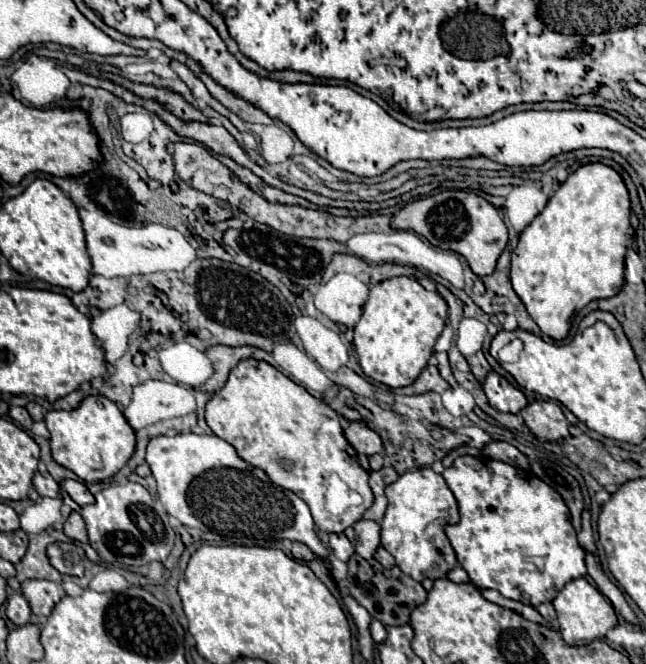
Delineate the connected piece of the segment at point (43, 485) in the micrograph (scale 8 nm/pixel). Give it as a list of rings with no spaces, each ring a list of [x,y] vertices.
[[[40,471],[34,475],[32,483],[42,497],[58,497],[58,493],[60,493],[60,485],[50,475],[42,475]]]

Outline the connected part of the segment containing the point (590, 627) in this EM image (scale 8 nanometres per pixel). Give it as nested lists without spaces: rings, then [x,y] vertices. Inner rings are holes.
[[[586,577],[572,579],[552,601],[558,613],[558,627],[568,645],[588,645],[592,639],[604,639],[608,629],[612,629],[618,623],[616,611],[612,603],[586,581]]]

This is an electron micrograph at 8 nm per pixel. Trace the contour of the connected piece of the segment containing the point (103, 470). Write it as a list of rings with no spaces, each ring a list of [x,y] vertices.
[[[90,395],[70,411],[50,411],[46,417],[52,457],[62,467],[74,471],[82,481],[106,481],[116,475],[134,455],[136,433],[128,425],[122,409],[104,395]]]

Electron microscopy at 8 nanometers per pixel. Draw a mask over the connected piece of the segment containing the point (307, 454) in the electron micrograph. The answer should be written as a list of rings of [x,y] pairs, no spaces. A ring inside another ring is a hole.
[[[244,359],[230,371],[224,387],[206,403],[206,423],[212,433],[228,441],[244,461],[264,469],[276,485],[286,487],[304,499],[312,511],[316,527],[326,533],[342,533],[346,527],[362,519],[364,511],[374,501],[368,485],[368,471],[360,467],[358,453],[342,435],[340,415],[266,361]],[[330,475],[336,475],[346,485],[346,491],[324,491],[324,483]]]

